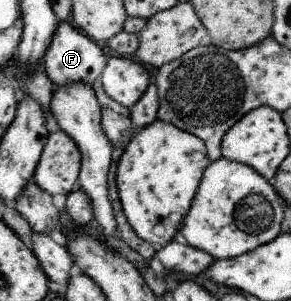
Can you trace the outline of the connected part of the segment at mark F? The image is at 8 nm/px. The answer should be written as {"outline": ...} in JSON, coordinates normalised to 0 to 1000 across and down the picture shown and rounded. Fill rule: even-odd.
{"outline":[[[216,66],[196,80],[172,153],[162,156],[141,203],[141,219],[192,289],[258,272],[292,272],[316,282],[361,229],[368,199],[368,183],[333,136],[302,126],[265,90]]]}

